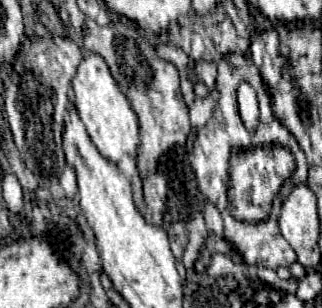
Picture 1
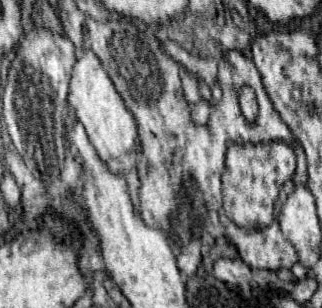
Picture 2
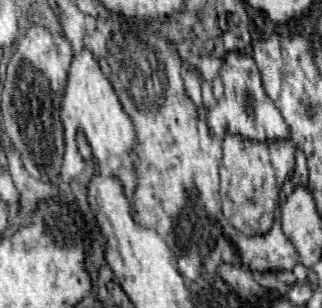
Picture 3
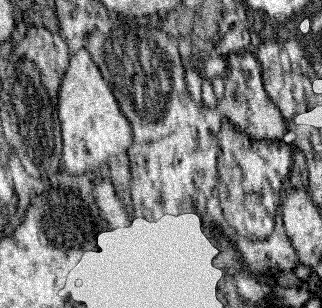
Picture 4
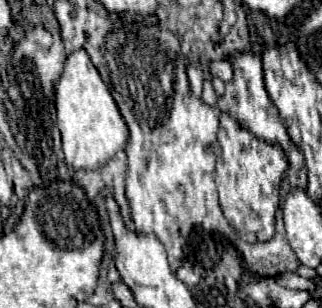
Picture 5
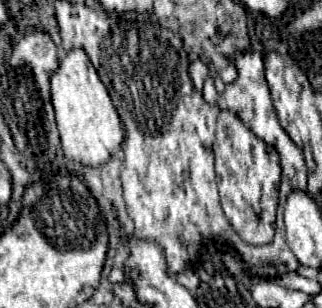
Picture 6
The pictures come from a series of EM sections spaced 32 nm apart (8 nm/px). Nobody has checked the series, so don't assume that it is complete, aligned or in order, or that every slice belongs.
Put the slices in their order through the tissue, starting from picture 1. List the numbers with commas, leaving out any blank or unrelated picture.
1, 2, 3, 4, 5, 6

